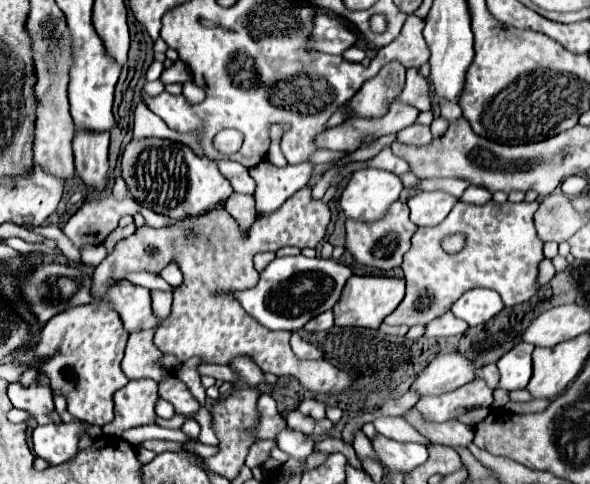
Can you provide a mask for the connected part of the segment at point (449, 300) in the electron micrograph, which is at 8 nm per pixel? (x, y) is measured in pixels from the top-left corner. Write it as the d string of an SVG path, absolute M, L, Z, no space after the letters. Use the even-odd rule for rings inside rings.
M489 200L483 206L477 204L467 204L467 202L457 202L455 208L449 212L449 216L435 228L419 228L417 234L411 240L411 250L403 256L403 274L407 280L407 294L403 298L403 302L397 306L397 310L393 314L389 314L385 318L385 324L397 326L397 324L405 324L405 326L415 326L415 324L429 324L431 320L435 320L437 316L445 314L451 304L461 298L461 294L465 294L471 288L491 288L497 290L505 302L505 306L515 306L521 304L529 298L533 298L539 292L539 262L543 260L543 242L537 238L535 234L535 226L533 226L533 214L539 208L539 202L503 202L497 204L495 200ZM461 232L467 236L467 246L459 252L459 254L447 254L441 248L441 238L447 234L455 234Z

